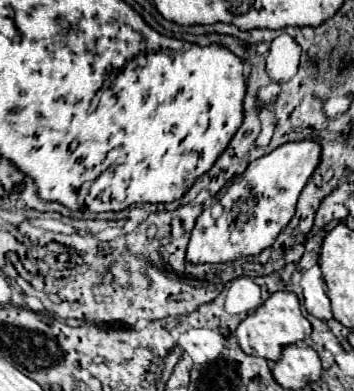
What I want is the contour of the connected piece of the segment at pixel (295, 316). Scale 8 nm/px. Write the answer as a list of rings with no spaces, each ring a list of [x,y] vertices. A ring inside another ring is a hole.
[[[275,292],[255,312],[251,312],[237,328],[237,342],[245,354],[261,356],[267,360],[279,360],[285,346],[305,340],[312,332],[312,326],[301,314],[299,298],[293,292]]]

